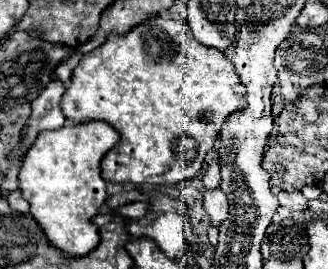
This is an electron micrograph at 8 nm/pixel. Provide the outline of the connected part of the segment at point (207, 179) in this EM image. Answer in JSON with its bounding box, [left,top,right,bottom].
[202,159,220,190]

